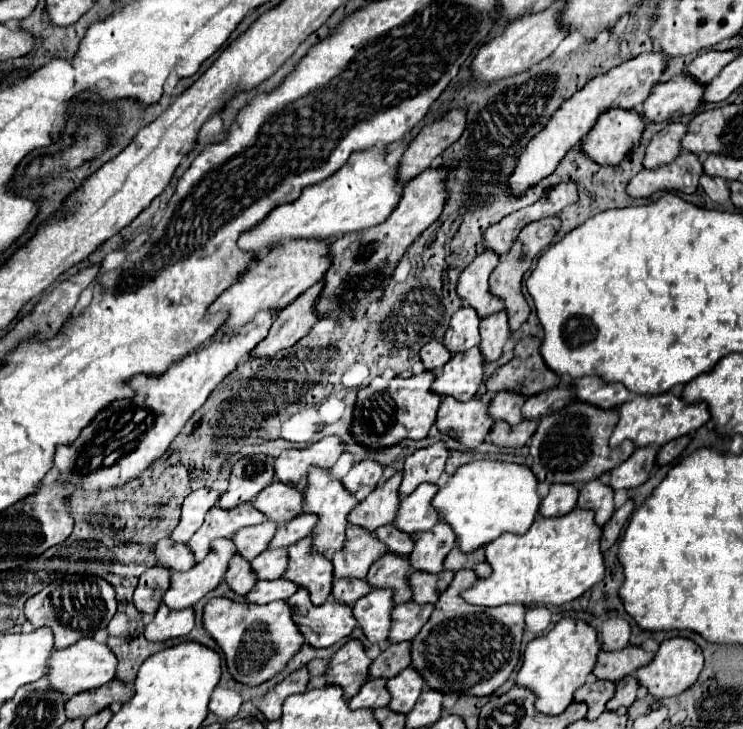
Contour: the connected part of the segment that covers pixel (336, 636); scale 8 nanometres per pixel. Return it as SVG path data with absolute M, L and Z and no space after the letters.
M300 587L288 599L288 603L292 603L292 607L298 611L298 613L294 613L294 619L296 619L296 625L300 627L300 631L304 631L306 643L310 643L314 647L330 647L336 641L348 637L354 631L354 627L356 627L356 617L354 617L354 611L352 611L350 605L334 601L334 599L330 599L328 603L322 603L322 605L314 605L310 601L310 593L308 593L306 587Z

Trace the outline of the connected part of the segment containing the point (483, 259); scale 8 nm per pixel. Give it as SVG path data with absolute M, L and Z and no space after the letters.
M492 249L480 253L460 275L458 279L458 291L460 297L466 301L466 305L474 307L480 317L492 315L504 307L504 301L490 293L488 277L492 269L498 263L498 253L494 255Z

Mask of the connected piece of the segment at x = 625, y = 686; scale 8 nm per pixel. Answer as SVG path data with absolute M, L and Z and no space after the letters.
M628 675L616 683L616 695L608 701L610 711L622 711L628 709L636 701L636 689L638 689L638 679L634 675Z

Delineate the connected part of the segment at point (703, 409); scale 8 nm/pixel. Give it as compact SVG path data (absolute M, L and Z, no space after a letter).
M666 391L662 395L634 395L634 399L626 401L618 409L620 409L620 421L616 433L612 433L610 447L618 447L624 439L632 439L636 447L646 447L646 445L662 447L664 443L680 435L696 431L710 419L706 403L686 403L680 395L674 395L672 391Z

